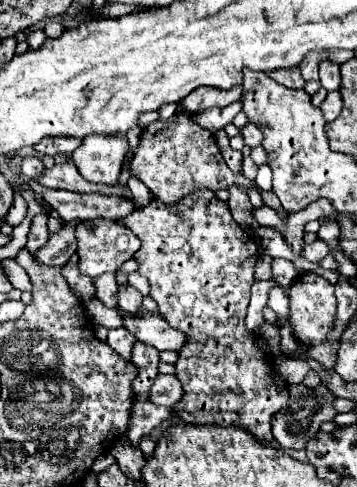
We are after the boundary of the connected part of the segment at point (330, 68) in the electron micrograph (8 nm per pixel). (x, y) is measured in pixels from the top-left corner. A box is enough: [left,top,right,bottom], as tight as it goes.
[319,60,341,92]

